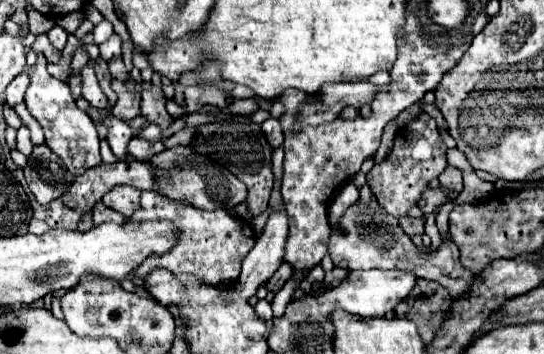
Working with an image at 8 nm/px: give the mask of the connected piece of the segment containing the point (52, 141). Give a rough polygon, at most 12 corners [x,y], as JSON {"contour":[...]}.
{"contour":[[27,65],[25,105],[73,175],[99,165],[97,129],[69,85]]}

